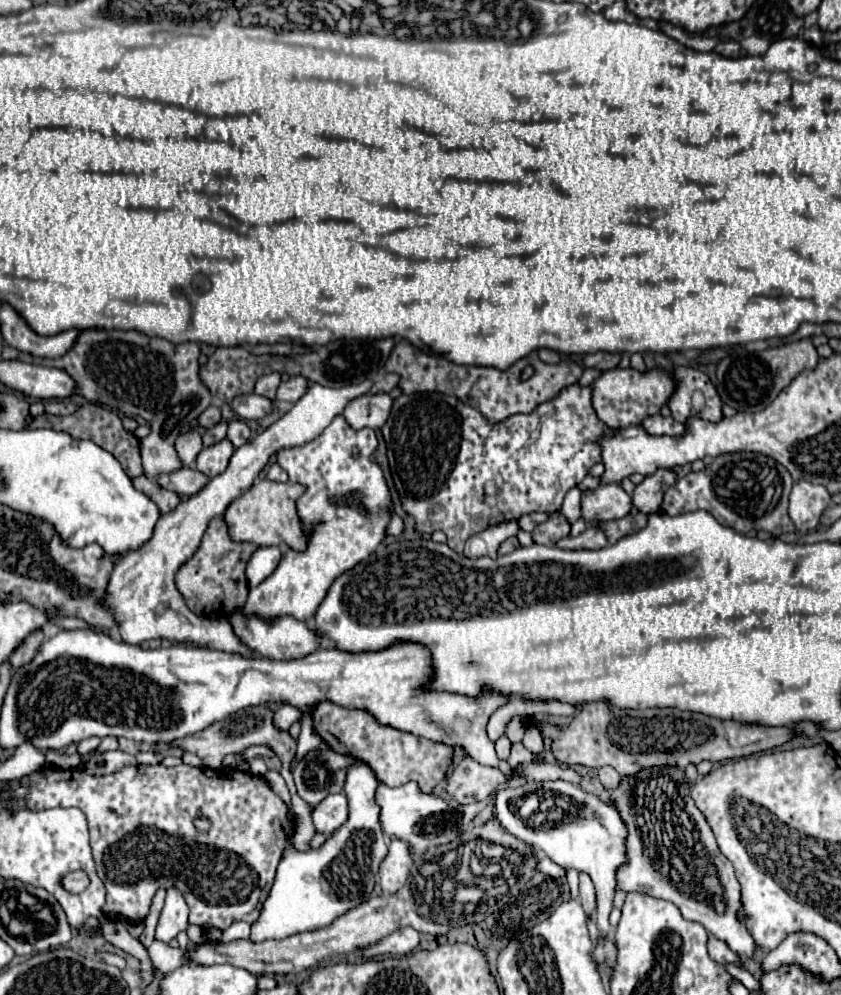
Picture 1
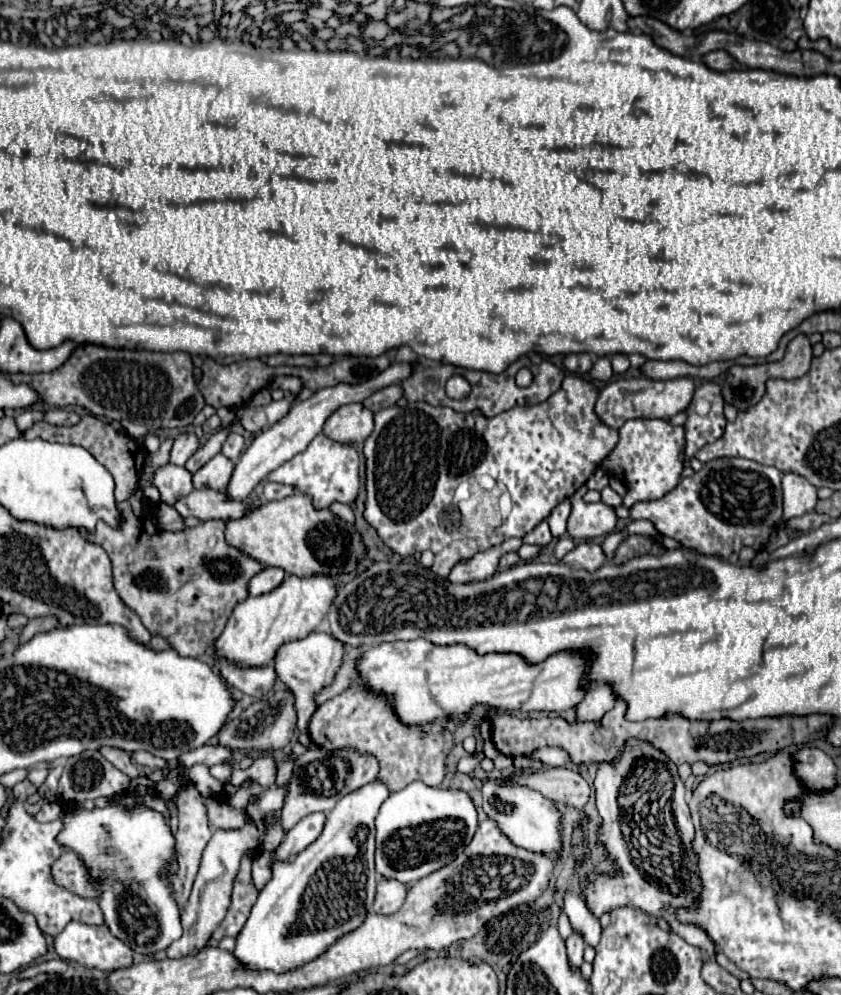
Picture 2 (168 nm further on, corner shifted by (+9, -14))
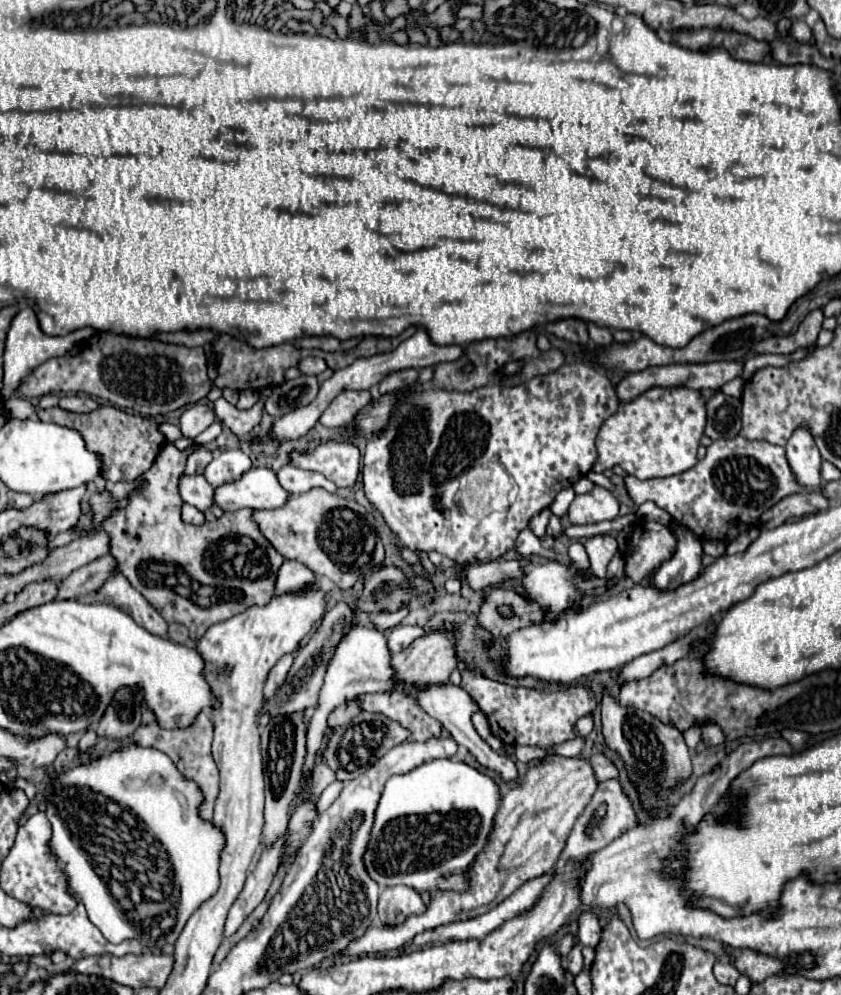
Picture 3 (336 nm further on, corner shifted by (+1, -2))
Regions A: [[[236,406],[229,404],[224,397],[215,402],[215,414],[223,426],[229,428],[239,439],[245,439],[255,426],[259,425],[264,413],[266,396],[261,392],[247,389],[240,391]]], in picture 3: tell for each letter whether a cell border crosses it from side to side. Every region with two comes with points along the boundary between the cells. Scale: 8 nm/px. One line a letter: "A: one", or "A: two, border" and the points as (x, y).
A: two, border (262, 395), (251, 407), (246, 409), (235, 407)

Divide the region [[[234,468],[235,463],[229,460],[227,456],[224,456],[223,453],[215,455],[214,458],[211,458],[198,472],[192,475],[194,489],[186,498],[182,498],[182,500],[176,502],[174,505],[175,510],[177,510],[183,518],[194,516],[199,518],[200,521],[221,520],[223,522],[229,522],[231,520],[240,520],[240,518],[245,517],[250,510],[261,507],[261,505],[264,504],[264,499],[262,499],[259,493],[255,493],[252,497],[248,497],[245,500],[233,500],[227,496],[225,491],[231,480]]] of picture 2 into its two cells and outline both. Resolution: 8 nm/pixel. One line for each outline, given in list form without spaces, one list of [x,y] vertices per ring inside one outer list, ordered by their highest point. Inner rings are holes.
[[[223,453],[211,458],[198,472],[192,475],[194,489],[211,488],[217,491],[226,491],[231,480],[235,463]]]
[[[211,488],[193,489],[186,498],[178,500],[174,505],[175,510],[183,516],[199,518],[200,521],[221,520],[229,522],[240,520],[250,510],[261,507],[264,504],[261,494],[255,493],[245,500],[233,500],[224,491]]]

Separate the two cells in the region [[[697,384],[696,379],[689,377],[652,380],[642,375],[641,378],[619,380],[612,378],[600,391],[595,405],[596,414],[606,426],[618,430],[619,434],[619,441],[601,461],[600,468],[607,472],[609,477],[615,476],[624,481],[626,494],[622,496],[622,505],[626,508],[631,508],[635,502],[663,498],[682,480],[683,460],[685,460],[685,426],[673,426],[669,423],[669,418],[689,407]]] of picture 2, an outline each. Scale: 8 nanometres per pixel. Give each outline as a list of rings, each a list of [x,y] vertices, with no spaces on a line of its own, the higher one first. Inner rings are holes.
[[[644,375],[641,378],[612,378],[600,391],[595,411],[599,419],[614,430],[623,427],[623,423],[630,418],[669,419],[689,407],[697,384],[696,379],[689,377],[670,380],[652,380]]]
[[[630,418],[618,429],[619,441],[600,463],[609,477],[624,481],[626,494],[622,505],[631,508],[635,502],[663,498],[682,480],[685,460],[685,426],[673,426],[669,419]]]

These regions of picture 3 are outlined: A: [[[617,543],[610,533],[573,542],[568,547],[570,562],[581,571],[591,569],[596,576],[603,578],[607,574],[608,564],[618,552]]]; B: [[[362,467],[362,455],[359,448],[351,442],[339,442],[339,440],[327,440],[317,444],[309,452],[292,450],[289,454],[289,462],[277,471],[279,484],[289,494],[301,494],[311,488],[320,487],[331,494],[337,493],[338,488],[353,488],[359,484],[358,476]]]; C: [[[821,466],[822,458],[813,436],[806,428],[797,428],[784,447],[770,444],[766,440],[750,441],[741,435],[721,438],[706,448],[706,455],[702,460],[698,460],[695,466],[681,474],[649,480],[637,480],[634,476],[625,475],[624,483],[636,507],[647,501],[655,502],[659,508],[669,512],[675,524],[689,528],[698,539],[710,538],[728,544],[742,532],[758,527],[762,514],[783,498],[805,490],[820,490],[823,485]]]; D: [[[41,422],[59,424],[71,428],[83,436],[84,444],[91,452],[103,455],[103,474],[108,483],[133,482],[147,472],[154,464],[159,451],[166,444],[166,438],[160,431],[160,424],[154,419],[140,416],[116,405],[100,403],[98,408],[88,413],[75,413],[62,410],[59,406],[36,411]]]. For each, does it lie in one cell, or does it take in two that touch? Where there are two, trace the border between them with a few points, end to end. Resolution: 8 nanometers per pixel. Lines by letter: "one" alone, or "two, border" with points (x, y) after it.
A: two, border (583, 540), (586, 554), (590, 568)
B: two, border (288, 464), (318, 471), (338, 487)
C: two, border (784, 447), (785, 457), (794, 479), (804, 490)
D: one

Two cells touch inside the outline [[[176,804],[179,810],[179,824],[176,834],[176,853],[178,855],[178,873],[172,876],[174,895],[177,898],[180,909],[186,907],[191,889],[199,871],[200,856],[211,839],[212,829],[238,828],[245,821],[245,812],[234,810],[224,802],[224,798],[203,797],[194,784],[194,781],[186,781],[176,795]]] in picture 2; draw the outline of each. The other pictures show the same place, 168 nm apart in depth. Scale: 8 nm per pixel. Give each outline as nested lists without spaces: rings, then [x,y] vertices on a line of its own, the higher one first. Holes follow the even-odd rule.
[[[186,781],[181,786],[176,795],[176,804],[179,810],[179,824],[176,834],[176,853],[178,855],[178,873],[172,876],[174,895],[177,898],[180,909],[186,907],[189,900],[191,889],[196,878],[196,872],[199,871],[200,856],[211,839],[212,829],[207,813],[206,801],[199,793],[198,787],[194,781]]]
[[[204,797],[211,829],[238,828],[245,821],[245,812],[234,810],[224,802],[224,798]]]

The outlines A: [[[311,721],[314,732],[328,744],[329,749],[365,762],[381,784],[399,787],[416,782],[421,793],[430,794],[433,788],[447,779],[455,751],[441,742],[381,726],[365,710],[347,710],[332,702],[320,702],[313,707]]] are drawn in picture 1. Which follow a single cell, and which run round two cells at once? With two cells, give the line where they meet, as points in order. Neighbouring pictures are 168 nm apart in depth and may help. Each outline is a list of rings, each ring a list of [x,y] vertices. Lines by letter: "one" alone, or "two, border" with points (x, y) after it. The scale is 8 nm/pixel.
A: one

